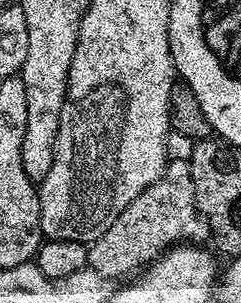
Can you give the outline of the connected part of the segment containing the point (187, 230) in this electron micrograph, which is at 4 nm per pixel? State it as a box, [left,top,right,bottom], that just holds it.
[88,161,209,279]

